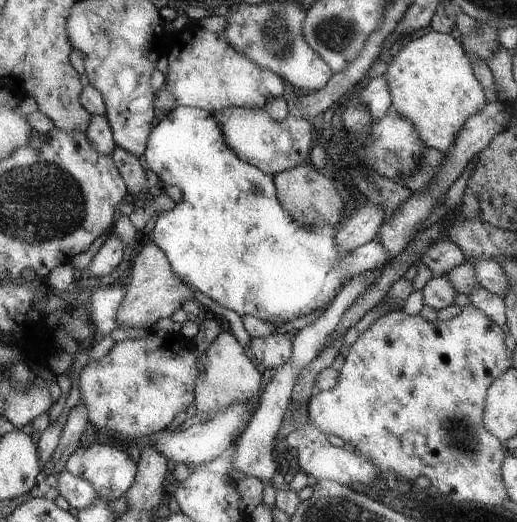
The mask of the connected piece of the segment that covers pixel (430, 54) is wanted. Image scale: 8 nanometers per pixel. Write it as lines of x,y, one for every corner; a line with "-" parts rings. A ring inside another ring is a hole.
426,33
402,45
400,52
387,58
386,81
393,99
392,109
417,125
429,148
448,153
469,118
485,109
486,95
474,75
465,48
451,34

